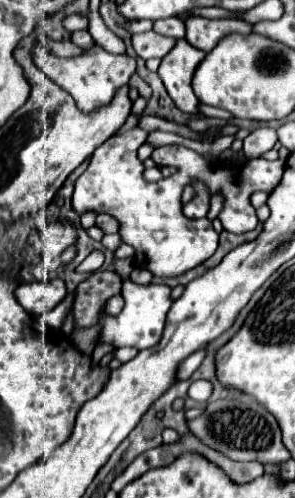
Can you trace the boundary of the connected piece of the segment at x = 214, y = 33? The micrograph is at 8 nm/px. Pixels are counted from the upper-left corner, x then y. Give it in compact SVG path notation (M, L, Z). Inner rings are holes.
M188 16L184 20L186 24L186 40L204 52L210 52L218 40L226 34L240 32L240 34L250 34L252 24L244 20L208 20L202 16Z

